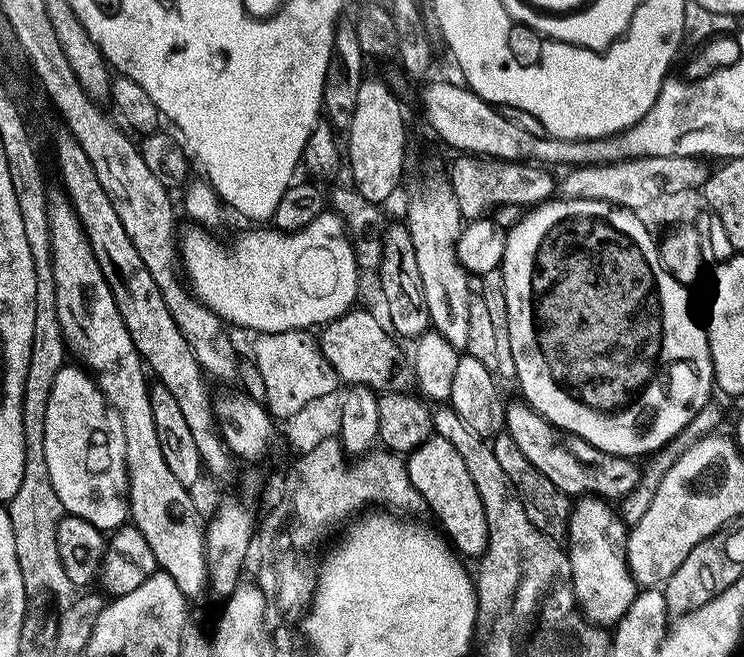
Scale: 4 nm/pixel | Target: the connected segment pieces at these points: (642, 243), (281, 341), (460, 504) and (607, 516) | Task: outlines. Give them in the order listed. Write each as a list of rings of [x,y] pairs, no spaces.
[[[553,198],[547,203],[533,207],[520,225],[508,232],[506,254],[502,265],[504,272],[504,304],[508,307],[508,328],[506,324],[506,348],[512,351],[512,364],[516,367],[516,380],[520,383],[523,403],[529,404],[535,412],[546,417],[555,428],[571,436],[590,442],[606,454],[629,458],[641,458],[651,452],[660,452],[671,440],[676,440],[684,431],[693,427],[695,416],[713,403],[714,362],[710,354],[708,330],[696,321],[692,313],[689,289],[679,284],[663,266],[658,240],[654,232],[647,229],[637,213],[628,208],[619,208],[606,202],[593,200],[566,200]]]
[[[290,331],[276,335],[261,335],[254,359],[265,379],[269,407],[277,418],[292,420],[310,402],[340,388],[340,379],[328,364],[319,346],[319,339],[309,331]]]
[[[433,438],[417,452],[411,453],[406,463],[416,495],[436,515],[435,523],[443,530],[453,549],[464,558],[483,558],[488,549],[486,506],[482,506],[482,494],[478,494],[478,486],[474,486],[474,478],[470,478],[470,470],[462,454],[458,454],[450,442]]]
[[[585,496],[575,503],[568,535],[572,585],[577,605],[595,627],[611,628],[623,623],[639,595],[639,587],[628,566],[629,535],[621,515],[609,501]]]

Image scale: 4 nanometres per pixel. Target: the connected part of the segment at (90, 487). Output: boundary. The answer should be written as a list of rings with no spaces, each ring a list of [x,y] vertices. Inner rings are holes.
[[[63,367],[54,378],[45,422],[46,466],[50,470],[50,482],[54,482],[54,490],[65,513],[90,522],[105,534],[112,534],[125,527],[130,520],[126,442],[124,433],[114,423],[110,405],[100,393],[95,380],[83,367],[75,367]]]

